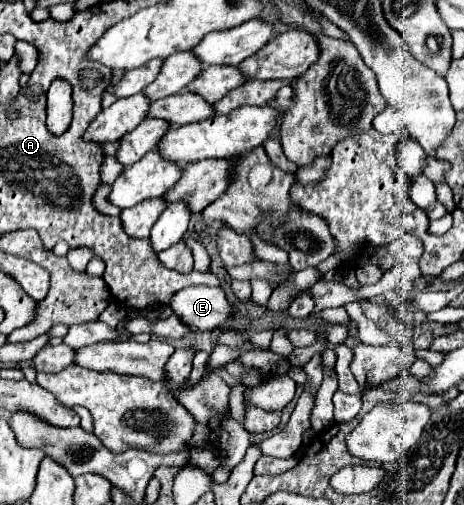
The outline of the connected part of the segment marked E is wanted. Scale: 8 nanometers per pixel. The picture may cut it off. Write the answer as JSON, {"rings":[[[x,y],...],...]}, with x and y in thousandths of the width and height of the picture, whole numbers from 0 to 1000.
{"rings":[[[399,568],[381,576],[364,596],[369,616],[407,644],[420,659],[455,655],[463,644],[485,640],[498,624],[498,608],[476,568]]]}

